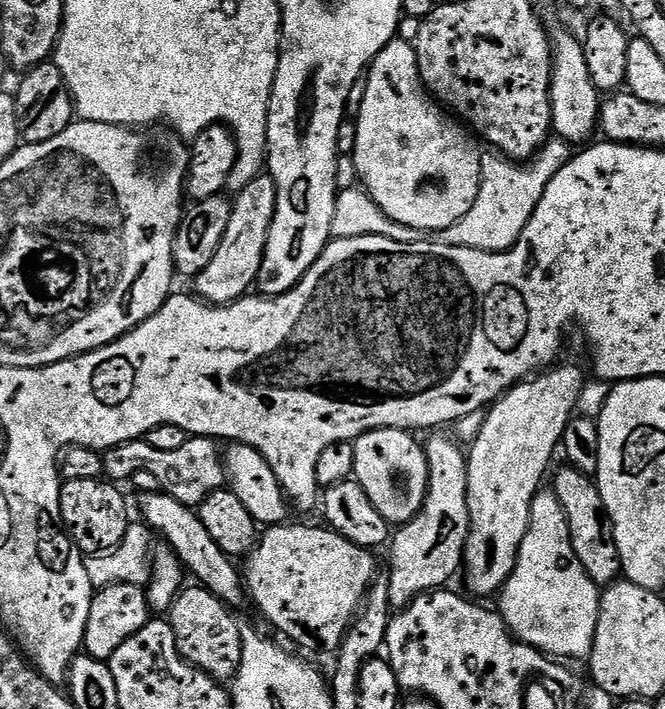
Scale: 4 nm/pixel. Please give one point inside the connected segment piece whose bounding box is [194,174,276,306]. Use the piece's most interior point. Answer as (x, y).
(237, 265)

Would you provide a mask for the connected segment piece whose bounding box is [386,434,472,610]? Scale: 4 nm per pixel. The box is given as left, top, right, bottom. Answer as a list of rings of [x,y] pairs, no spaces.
[[[436,434],[432,441],[427,441],[428,454],[428,499],[419,515],[408,524],[399,525],[390,540],[392,548],[392,573],[386,576],[390,605],[393,609],[403,610],[413,604],[426,592],[434,592],[445,587],[452,575],[461,571],[464,563],[464,547],[470,530],[472,515],[468,509],[468,457],[465,449],[451,435]]]

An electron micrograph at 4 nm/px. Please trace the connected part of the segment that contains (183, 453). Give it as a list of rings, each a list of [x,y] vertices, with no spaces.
[[[193,436],[178,446],[178,450],[157,450],[148,444],[147,439],[141,438],[107,449],[103,457],[104,476],[109,481],[128,482],[139,471],[149,471],[154,474],[154,478],[158,478],[163,491],[191,509],[195,509],[203,500],[210,498],[212,492],[217,492],[226,484],[222,448],[211,436]]]

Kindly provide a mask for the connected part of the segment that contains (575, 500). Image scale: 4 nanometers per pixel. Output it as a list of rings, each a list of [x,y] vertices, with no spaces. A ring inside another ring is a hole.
[[[571,466],[557,467],[551,477],[550,486],[560,499],[564,507],[566,522],[570,526],[570,542],[574,546],[574,554],[578,554],[578,562],[582,562],[582,570],[603,590],[609,584],[615,584],[621,579],[620,559],[618,546],[614,542],[612,523],[608,521],[606,502],[602,502],[602,494],[598,490],[593,477],[582,474]]]

